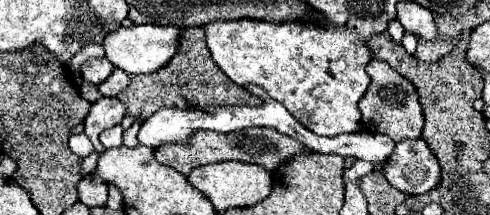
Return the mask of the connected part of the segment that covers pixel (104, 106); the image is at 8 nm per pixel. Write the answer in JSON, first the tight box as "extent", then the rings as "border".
{"extent":[84,98,124,150],"border":[[[100,98],[98,102],[92,104],[90,116],[84,122],[84,132],[92,140],[96,150],[100,146],[98,134],[110,126],[120,124],[122,118],[124,118],[124,104],[120,104],[120,100],[116,98]]]}

